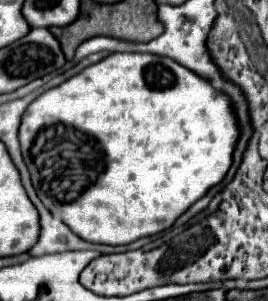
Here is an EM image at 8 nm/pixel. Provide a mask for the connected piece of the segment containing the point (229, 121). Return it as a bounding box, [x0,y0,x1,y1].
[18,52,238,244]

